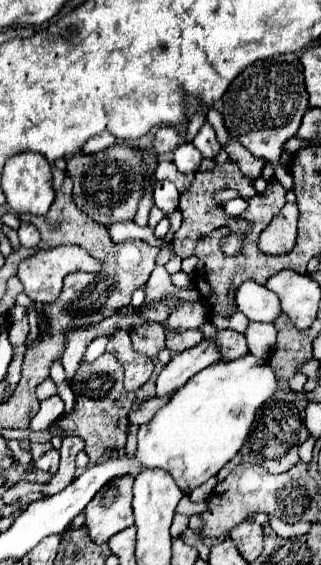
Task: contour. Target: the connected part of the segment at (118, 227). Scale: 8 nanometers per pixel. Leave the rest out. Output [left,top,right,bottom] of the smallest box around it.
[109,221,169,247]

